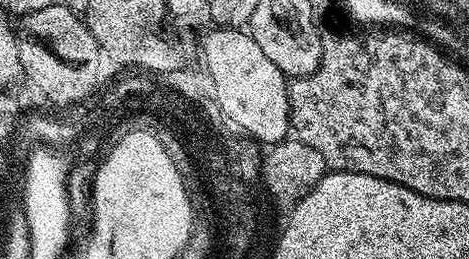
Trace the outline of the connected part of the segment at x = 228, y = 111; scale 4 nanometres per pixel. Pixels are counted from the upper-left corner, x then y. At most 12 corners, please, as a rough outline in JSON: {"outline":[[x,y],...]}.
{"outline":[[246,30],[201,42],[213,98],[232,128],[288,138],[288,76]]}

